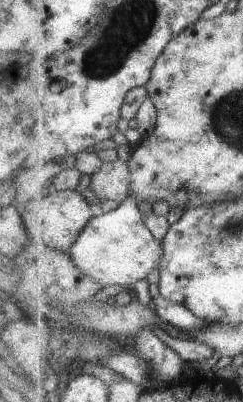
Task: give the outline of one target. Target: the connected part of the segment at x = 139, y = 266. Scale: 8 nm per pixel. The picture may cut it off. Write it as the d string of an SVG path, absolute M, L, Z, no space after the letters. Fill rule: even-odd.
M131 195L114 211L96 216L69 252L83 272L102 282L104 287L133 287L139 280L147 280L155 270L162 272L166 258L165 242L147 226L139 203L138 198Z

